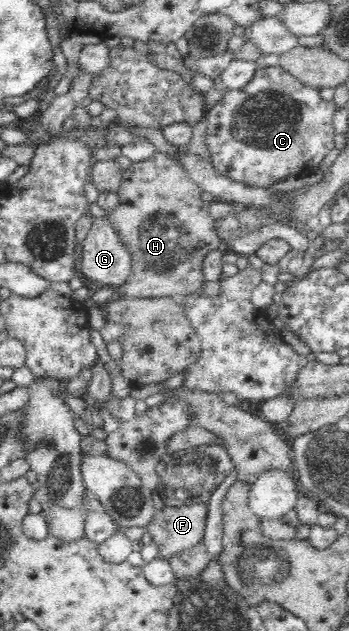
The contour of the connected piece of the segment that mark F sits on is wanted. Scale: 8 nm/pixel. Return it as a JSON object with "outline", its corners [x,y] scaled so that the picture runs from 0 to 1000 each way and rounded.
{"outline":[[[490,784],[481,788],[464,788],[464,794],[479,800],[467,810],[447,813],[438,819],[438,826],[427,829],[424,840],[436,846],[438,856],[456,862],[456,881],[467,881],[484,886],[496,878],[524,873],[527,870],[542,870],[553,867],[570,856],[585,851],[585,843],[590,842],[590,827],[599,811],[596,797],[547,797],[533,800],[530,796],[496,789]]]}

